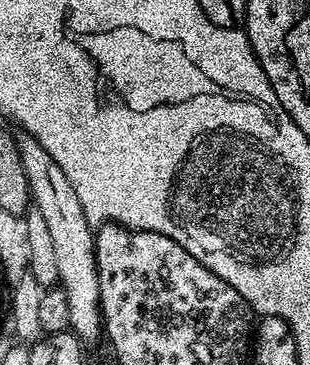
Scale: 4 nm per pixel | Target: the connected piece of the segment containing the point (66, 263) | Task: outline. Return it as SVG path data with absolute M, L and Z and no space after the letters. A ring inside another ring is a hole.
M24 134L17 136L17 149L19 158L23 158L23 170L27 170L27 182L29 183L29 195L31 202L47 221L51 238L55 245L55 259L59 266L59 287L67 294L67 314L69 315L69 327L74 336L82 342L102 339L103 321L101 318L101 299L99 298L99 274L97 273L97 249L95 247L95 228L87 222L83 214L83 206L79 206L79 198L67 174L59 167L59 162L39 146L39 142L33 136Z

